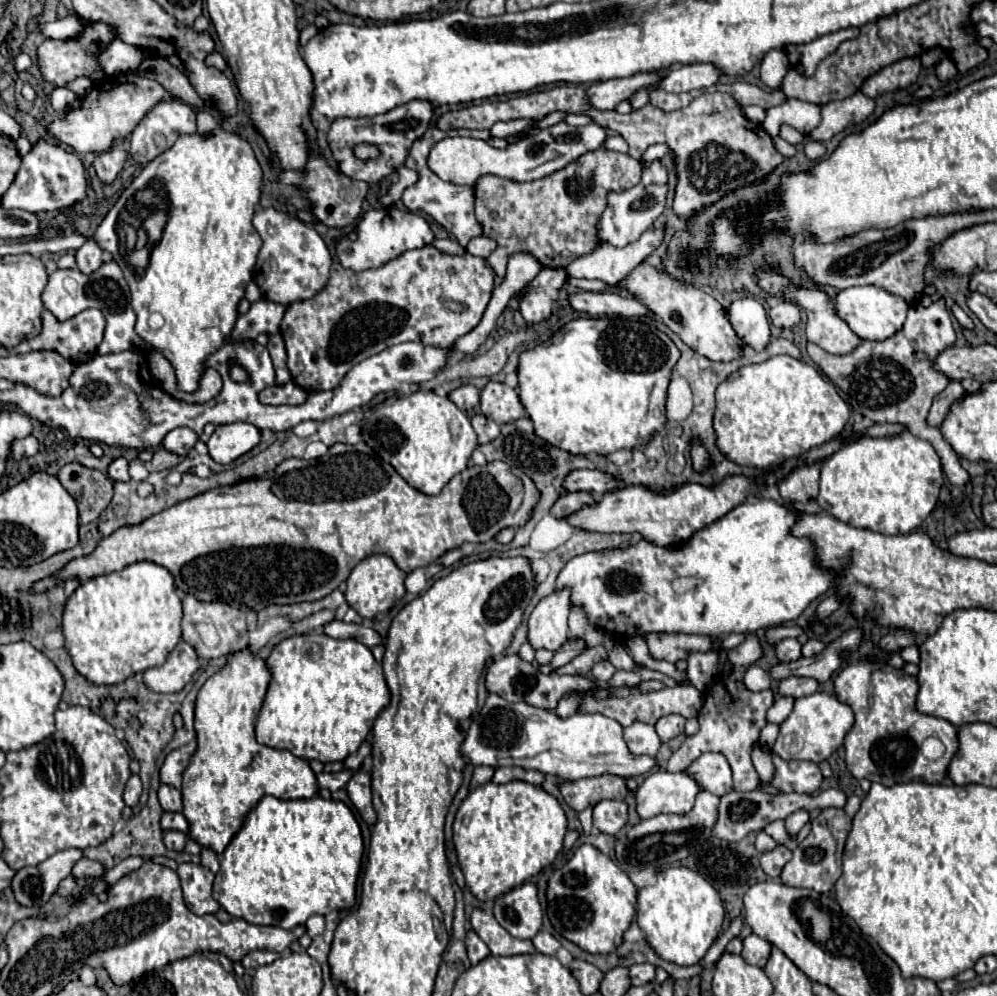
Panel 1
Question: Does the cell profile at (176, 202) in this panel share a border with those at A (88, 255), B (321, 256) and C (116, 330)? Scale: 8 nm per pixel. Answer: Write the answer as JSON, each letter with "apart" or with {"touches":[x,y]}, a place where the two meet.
{"A":{"touches":[97,242]},"B":{"touches":[260,245]},"C":{"touches":[131,306]}}

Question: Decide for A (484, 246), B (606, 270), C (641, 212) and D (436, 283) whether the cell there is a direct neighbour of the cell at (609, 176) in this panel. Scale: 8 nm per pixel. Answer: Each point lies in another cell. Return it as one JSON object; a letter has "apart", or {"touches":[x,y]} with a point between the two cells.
{"A":{"touches":[494,240]},"B":{"touches":[582,255]},"C":{"touches":[607,206]},"D":{"touches":[491,267]}}

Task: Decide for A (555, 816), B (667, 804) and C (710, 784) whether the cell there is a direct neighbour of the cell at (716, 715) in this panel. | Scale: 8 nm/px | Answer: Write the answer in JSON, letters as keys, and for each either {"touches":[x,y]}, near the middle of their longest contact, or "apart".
{"A":"apart","B":{"touches":[672,771]},"C":{"touches":[726,760]}}

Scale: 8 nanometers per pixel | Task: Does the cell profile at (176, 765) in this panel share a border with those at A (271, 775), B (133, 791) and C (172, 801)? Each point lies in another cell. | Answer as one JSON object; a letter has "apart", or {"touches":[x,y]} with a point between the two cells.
{"A":{"touches":[184,771]},"B":"apart","C":{"touches":[172,786]}}

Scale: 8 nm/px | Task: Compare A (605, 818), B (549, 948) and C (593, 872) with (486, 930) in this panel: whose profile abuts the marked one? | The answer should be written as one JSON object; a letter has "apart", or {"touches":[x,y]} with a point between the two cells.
{"A":"apart","B":{"touches":[533,945]},"C":"apart"}

